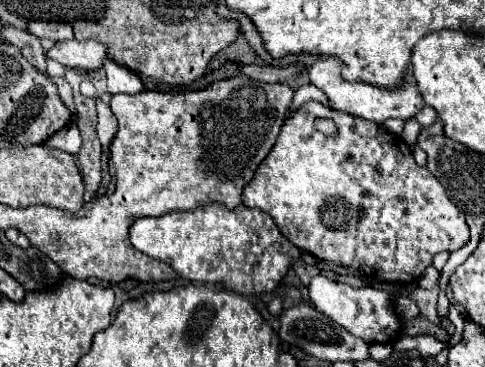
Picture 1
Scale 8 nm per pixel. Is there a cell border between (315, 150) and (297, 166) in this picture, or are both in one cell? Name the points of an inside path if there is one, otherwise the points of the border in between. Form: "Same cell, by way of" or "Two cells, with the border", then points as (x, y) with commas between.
Same cell, by way of (311, 159)

